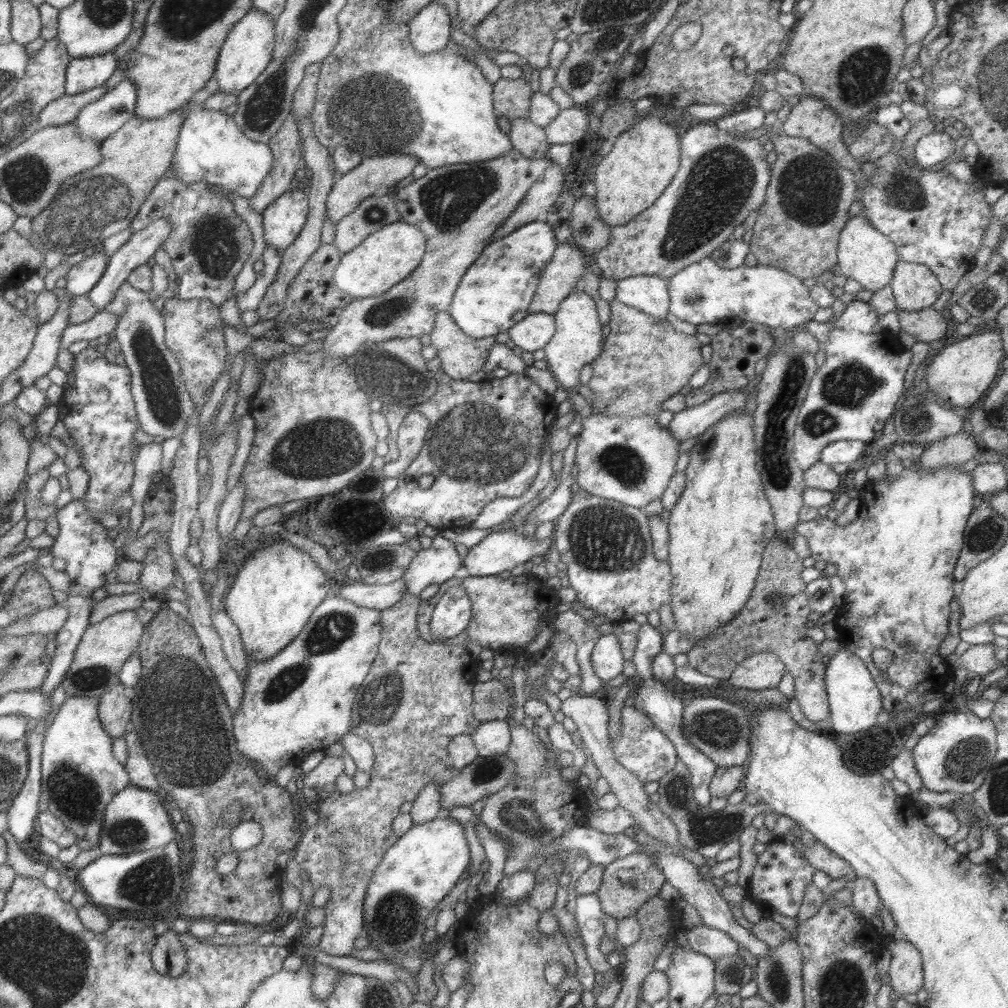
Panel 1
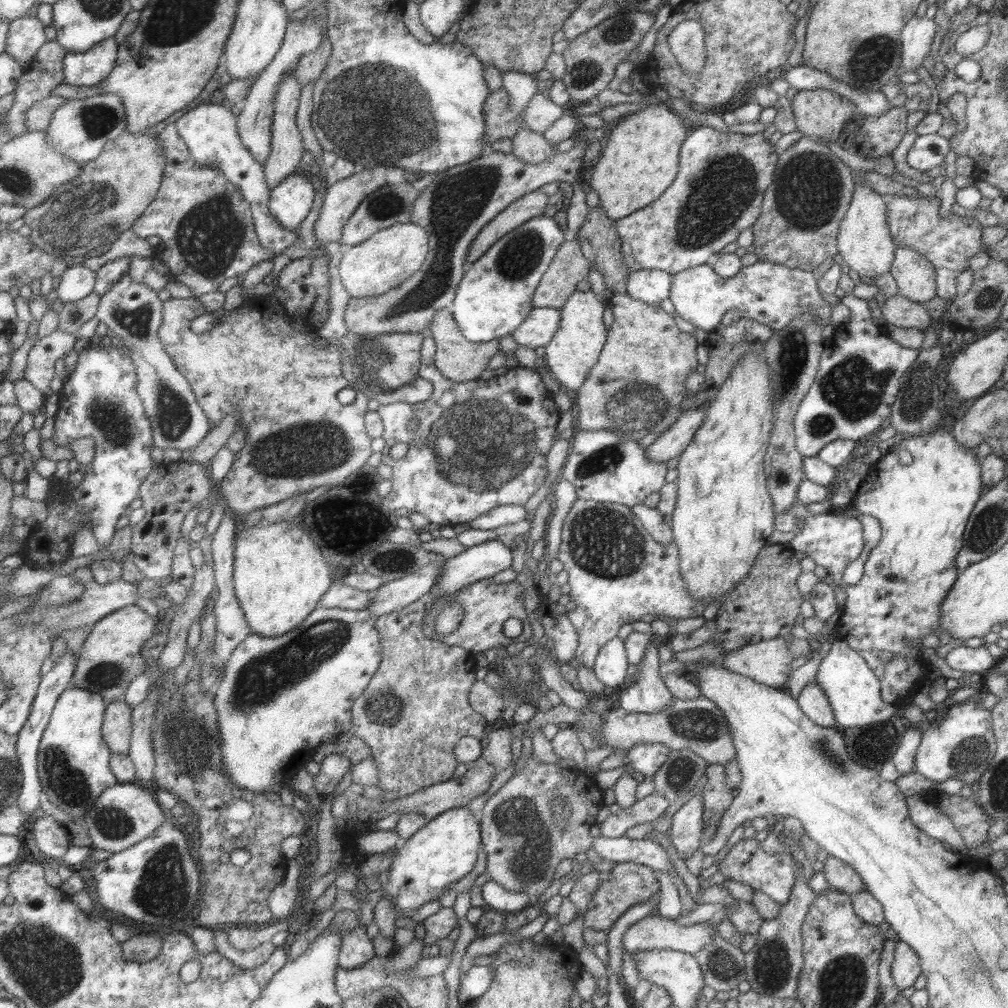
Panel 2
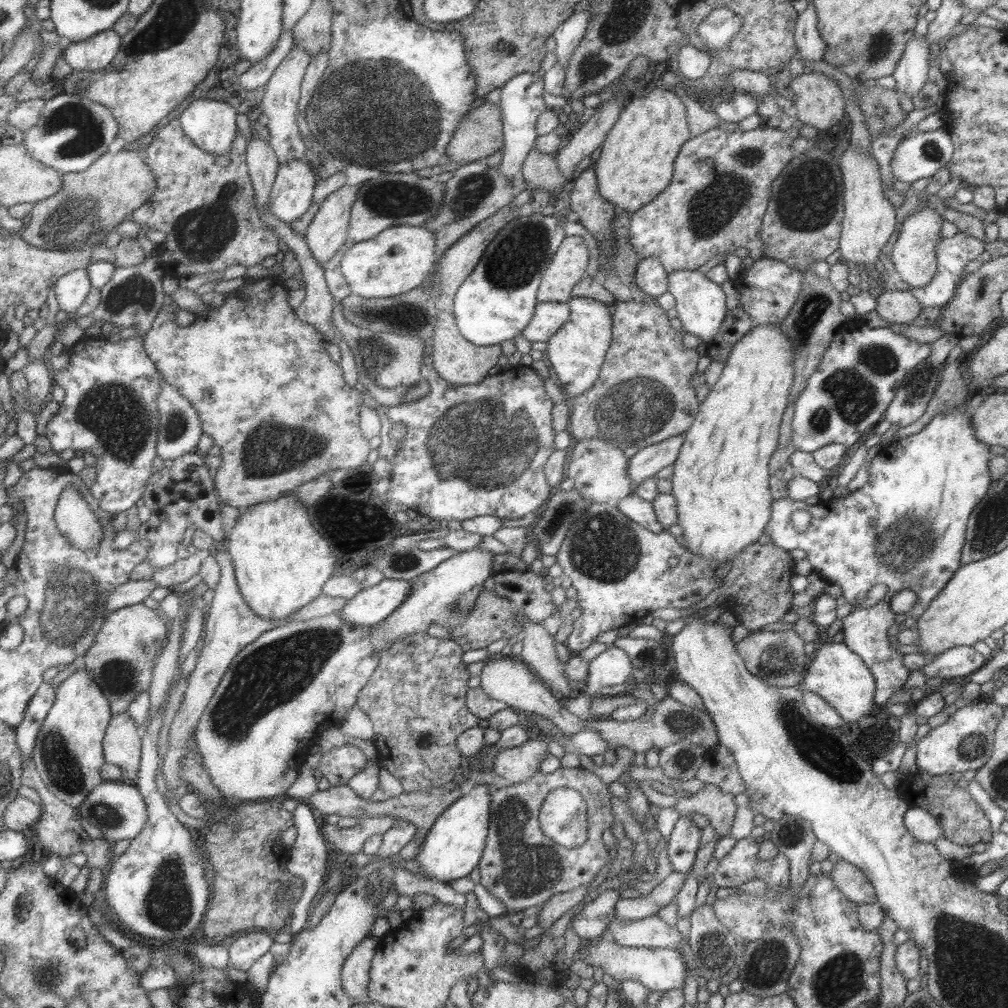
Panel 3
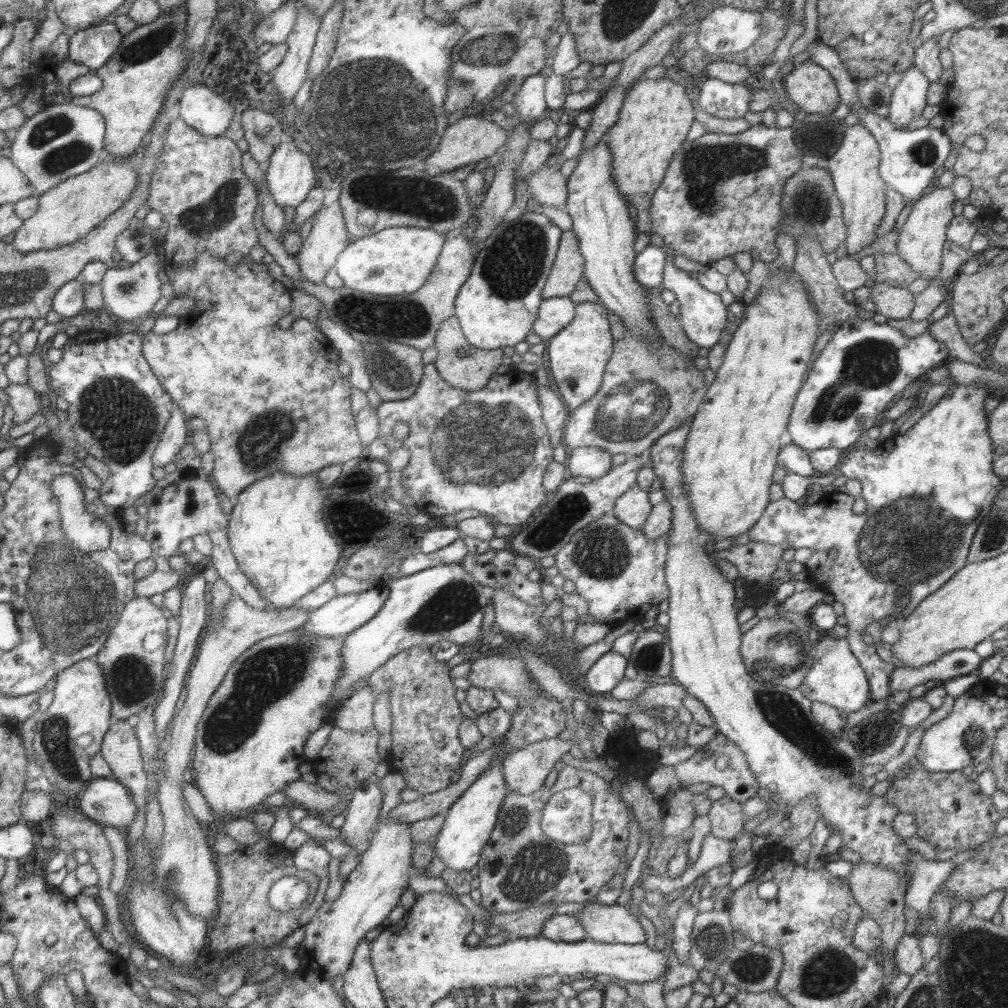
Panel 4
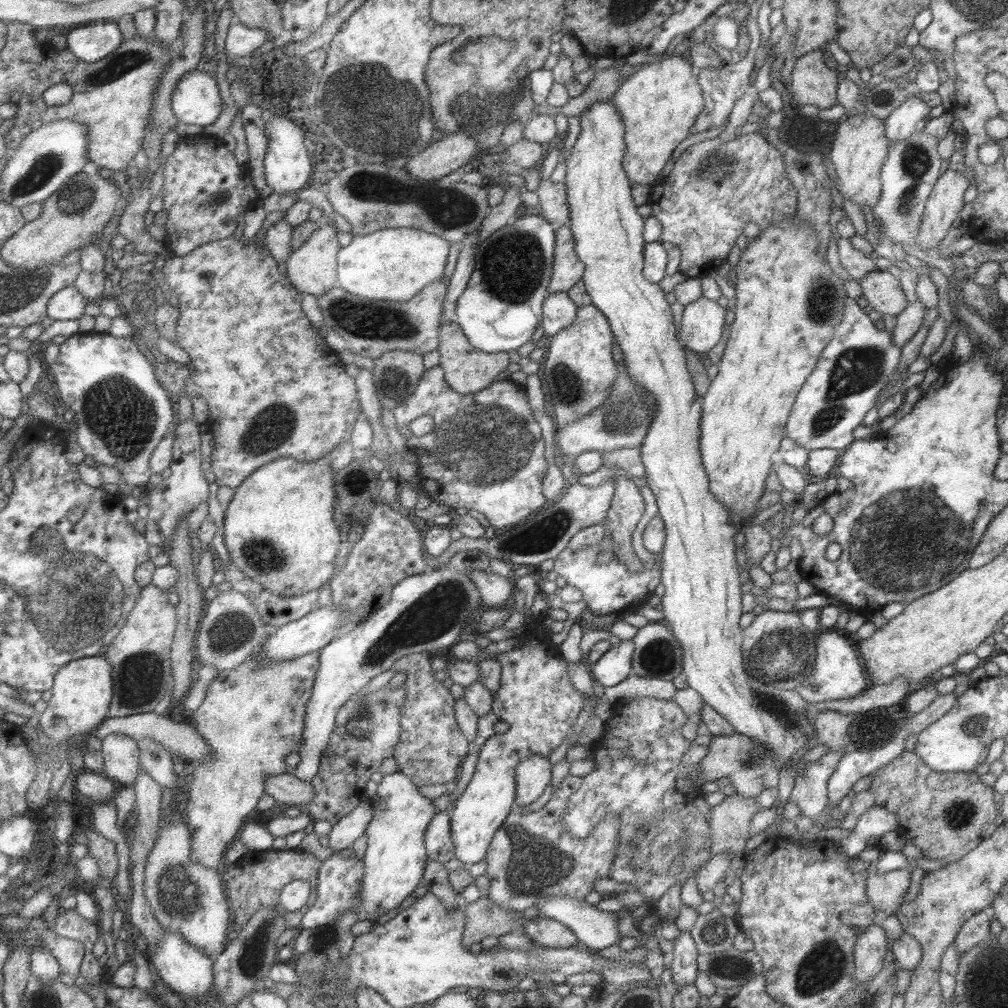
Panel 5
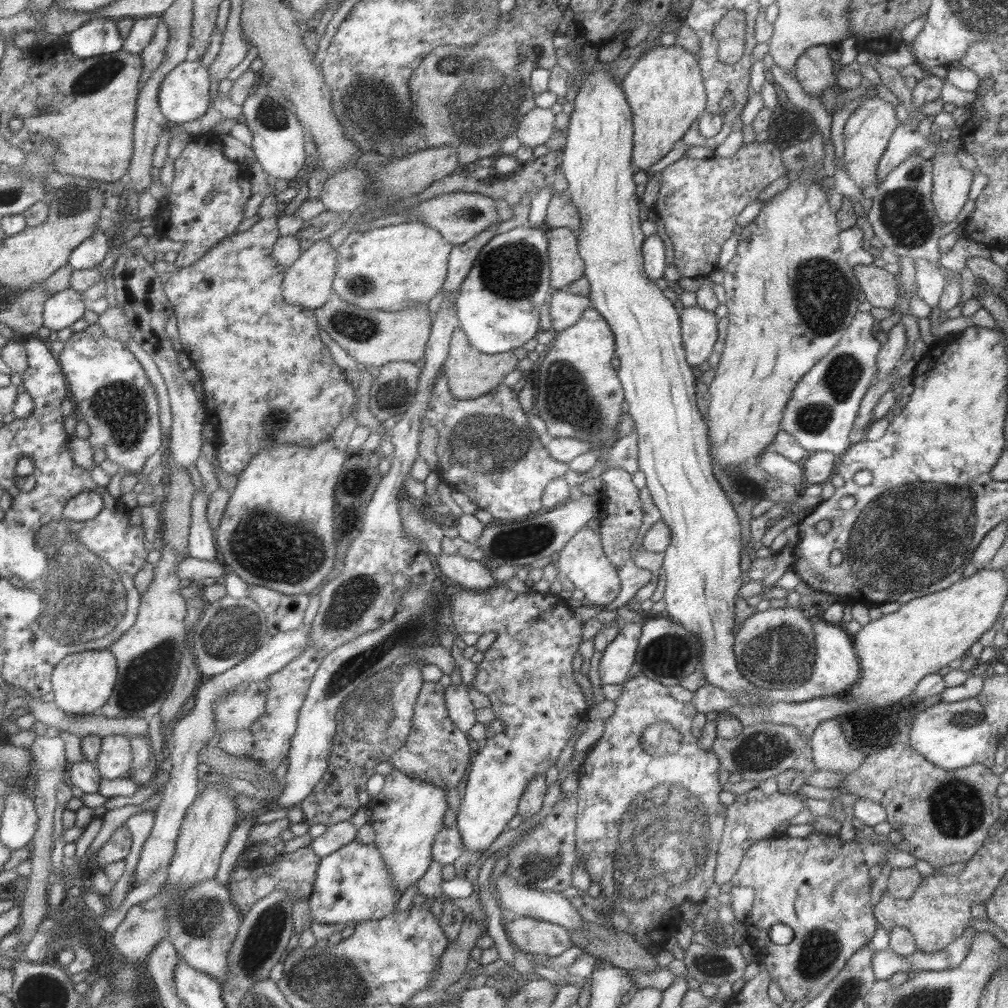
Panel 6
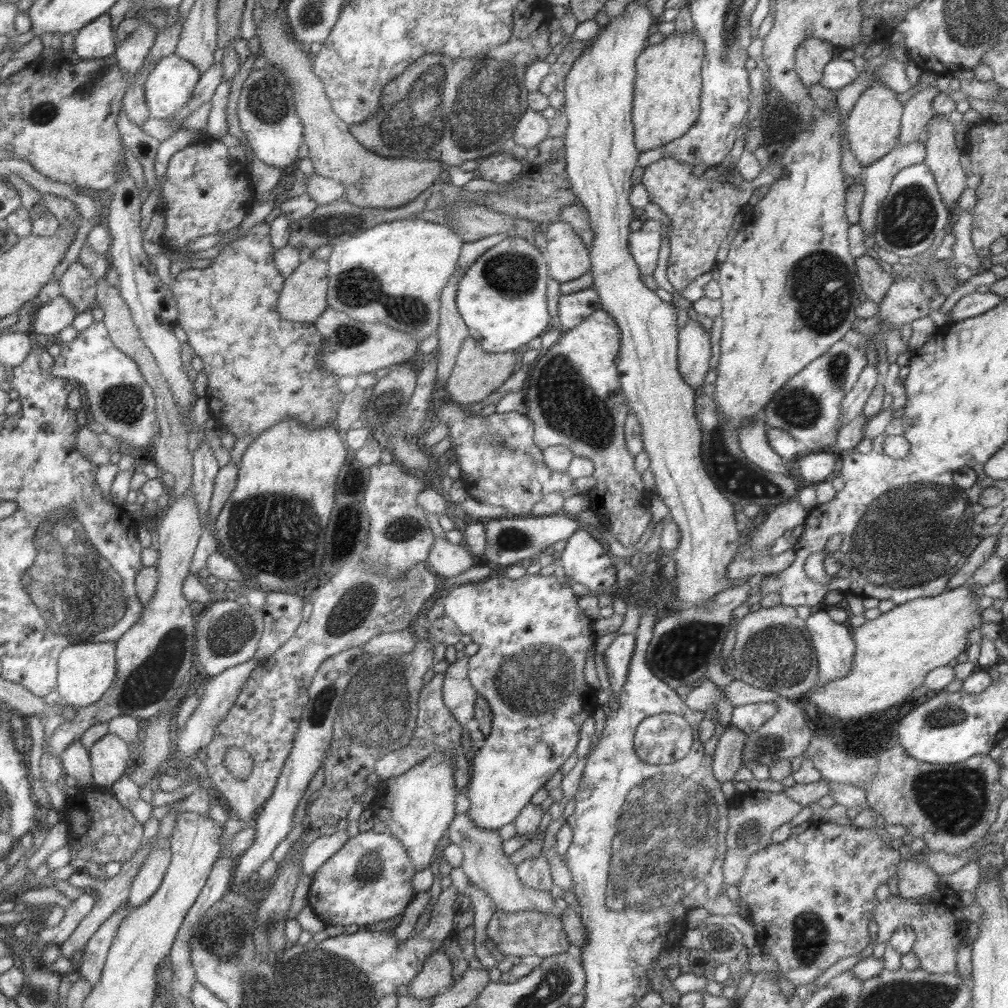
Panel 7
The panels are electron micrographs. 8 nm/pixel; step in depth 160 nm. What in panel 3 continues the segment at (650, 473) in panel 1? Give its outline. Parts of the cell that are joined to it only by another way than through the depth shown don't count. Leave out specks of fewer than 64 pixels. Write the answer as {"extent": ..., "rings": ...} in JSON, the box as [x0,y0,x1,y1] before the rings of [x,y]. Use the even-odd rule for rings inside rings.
{"extent":[567,438,637,503],"rings":[[[597,438],[577,440],[567,463],[567,479],[571,480],[575,492],[590,503],[614,503],[635,494],[637,490],[627,477],[626,466],[627,457],[620,448]]]}

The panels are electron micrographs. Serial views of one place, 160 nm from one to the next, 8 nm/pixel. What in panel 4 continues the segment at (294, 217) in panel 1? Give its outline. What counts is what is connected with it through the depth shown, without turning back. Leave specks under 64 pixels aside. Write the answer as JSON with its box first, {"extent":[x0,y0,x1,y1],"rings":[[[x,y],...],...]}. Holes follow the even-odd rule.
{"extent":[265,138,315,207],"rings":[[[284,138],[269,156],[265,166],[265,182],[278,207],[297,207],[315,186],[313,156],[303,154],[295,146],[295,138]]]}

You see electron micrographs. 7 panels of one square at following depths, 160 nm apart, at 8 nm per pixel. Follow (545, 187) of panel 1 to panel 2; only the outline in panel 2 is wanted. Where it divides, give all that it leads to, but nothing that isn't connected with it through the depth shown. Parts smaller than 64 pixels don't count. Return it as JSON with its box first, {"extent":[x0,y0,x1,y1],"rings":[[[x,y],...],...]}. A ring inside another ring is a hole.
{"extent":[464,190,547,270],"rings":[[[533,190],[508,204],[497,216],[491,218],[470,242],[466,252],[464,270],[475,262],[500,236],[523,224],[534,216],[541,215],[546,207],[547,195]]]}

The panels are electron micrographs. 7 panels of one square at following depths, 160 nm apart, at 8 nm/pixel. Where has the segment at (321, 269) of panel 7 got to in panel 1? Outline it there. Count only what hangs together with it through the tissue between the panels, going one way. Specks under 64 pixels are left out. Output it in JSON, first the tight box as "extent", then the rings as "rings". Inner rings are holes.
{"extent":[325,153,418,224],"rings":[[[387,153],[372,158],[363,157],[358,165],[344,172],[342,177],[333,183],[331,190],[329,190],[326,198],[325,214],[329,218],[329,222],[333,224],[339,222],[343,216],[347,216],[352,210],[355,210],[364,198],[371,196],[376,188],[381,186],[390,187],[403,180],[405,176],[409,176],[413,172],[413,167],[418,163],[415,157],[401,155],[401,153]]]}

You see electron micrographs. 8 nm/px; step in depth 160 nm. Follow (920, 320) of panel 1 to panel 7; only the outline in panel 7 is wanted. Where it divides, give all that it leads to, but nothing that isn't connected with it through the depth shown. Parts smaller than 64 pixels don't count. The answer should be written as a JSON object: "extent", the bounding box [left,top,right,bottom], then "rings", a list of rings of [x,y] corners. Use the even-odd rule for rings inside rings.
{"extent":[854,253,895,302],"rings":[[[865,253],[854,258],[854,265],[862,287],[862,292],[873,302],[878,302],[887,293],[889,286],[895,281],[894,274],[881,269],[880,262]]]}

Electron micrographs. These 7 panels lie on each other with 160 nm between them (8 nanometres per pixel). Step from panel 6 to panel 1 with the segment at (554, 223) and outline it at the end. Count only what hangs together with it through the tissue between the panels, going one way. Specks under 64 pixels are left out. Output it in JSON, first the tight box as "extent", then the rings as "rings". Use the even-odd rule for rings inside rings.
{"extent":[508,118,550,159],"rings":[[[516,118],[510,122],[508,132],[511,147],[527,159],[545,158],[550,148],[544,130],[528,118]]]}

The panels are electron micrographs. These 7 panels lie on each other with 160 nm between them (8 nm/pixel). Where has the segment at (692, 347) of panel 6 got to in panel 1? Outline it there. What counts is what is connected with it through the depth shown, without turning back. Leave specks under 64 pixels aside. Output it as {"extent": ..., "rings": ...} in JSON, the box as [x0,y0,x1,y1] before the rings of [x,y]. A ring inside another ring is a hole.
{"extent":[667,257,818,353],"rings":[[[705,257],[699,262],[688,264],[685,268],[676,272],[667,280],[667,290],[669,295],[668,312],[673,314],[679,320],[685,320],[689,324],[726,324],[733,318],[739,318],[741,321],[759,323],[769,328],[783,328],[791,336],[791,344],[804,348],[808,353],[817,352],[817,341],[807,332],[805,324],[812,320],[818,304],[811,298],[809,290],[803,286],[802,281],[796,276],[785,271],[767,266],[741,265],[737,268],[721,268],[712,258]],[[797,326],[797,331],[792,334],[790,330]]]}

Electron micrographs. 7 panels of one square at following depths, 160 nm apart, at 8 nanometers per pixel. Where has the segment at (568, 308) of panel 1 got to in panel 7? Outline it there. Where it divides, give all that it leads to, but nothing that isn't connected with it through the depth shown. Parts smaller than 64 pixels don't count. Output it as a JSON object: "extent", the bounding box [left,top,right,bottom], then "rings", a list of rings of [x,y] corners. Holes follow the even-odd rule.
{"extent":[524,308,651,547],"rings":[[[603,308],[592,312],[575,328],[563,333],[548,349],[539,354],[532,364],[529,385],[524,394],[527,412],[524,414],[533,425],[533,442],[542,451],[553,445],[567,447],[572,457],[588,458],[594,464],[591,477],[593,488],[586,492],[590,501],[587,508],[599,520],[601,526],[623,547],[637,544],[651,520],[650,495],[645,491],[640,475],[633,465],[634,456],[627,450],[624,439],[624,420],[627,418],[628,404],[622,393],[615,356],[620,349],[620,332],[616,320]]]}

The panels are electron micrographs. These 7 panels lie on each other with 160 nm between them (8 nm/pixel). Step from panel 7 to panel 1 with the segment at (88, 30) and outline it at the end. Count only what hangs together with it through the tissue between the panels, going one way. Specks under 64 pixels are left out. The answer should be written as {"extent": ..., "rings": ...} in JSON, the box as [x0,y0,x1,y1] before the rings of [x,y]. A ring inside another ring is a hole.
{"extent":[66,53,118,95],"rings":[[[113,53],[74,58],[68,68],[66,94],[74,95],[102,86],[118,66]]]}

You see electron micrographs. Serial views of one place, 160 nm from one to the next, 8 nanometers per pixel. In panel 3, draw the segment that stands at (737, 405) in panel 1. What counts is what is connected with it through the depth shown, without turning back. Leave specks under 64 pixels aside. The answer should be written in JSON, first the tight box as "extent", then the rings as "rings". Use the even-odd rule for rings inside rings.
{"extent":[626,432,685,487],"rings":[[[682,432],[677,436],[638,449],[627,459],[626,474],[629,481],[637,487],[647,478],[654,477],[661,468],[672,464],[678,455],[684,436],[685,432]]]}

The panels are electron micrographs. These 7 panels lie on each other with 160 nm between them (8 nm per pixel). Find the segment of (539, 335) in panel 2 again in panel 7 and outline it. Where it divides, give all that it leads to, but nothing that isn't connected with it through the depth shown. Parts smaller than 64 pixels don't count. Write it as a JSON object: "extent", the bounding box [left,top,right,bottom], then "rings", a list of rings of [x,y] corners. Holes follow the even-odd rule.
{"extent":[556,288,601,331],"rings":[[[587,288],[571,294],[560,294],[556,315],[564,331],[575,328],[592,312],[601,309],[600,298],[595,288]]]}

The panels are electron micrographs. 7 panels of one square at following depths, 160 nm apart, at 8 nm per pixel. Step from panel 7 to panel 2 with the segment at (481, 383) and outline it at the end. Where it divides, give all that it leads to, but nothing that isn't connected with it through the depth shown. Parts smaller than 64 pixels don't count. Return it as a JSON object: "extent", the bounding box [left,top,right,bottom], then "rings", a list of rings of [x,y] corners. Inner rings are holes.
{"extent":[429,308,500,382],"rings":[[[449,308],[435,311],[429,322],[429,328],[436,344],[436,351],[434,352],[435,368],[449,380],[459,382],[479,379],[479,374],[486,369],[489,358],[495,353],[500,353],[498,339],[483,343],[469,342],[455,324]]]}

